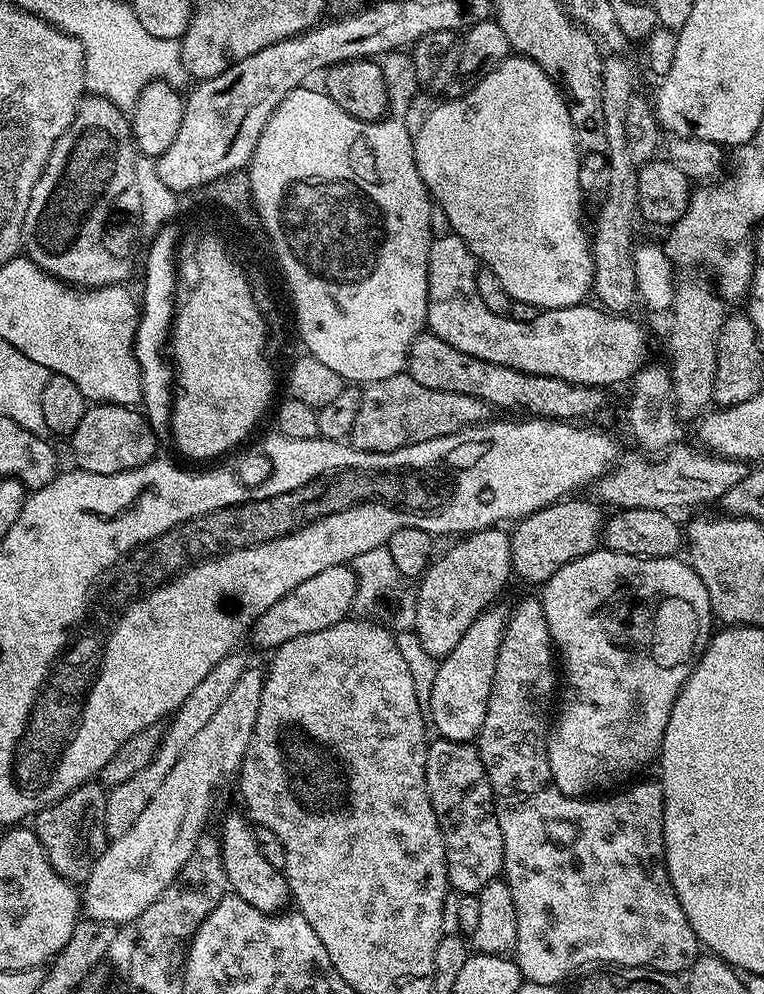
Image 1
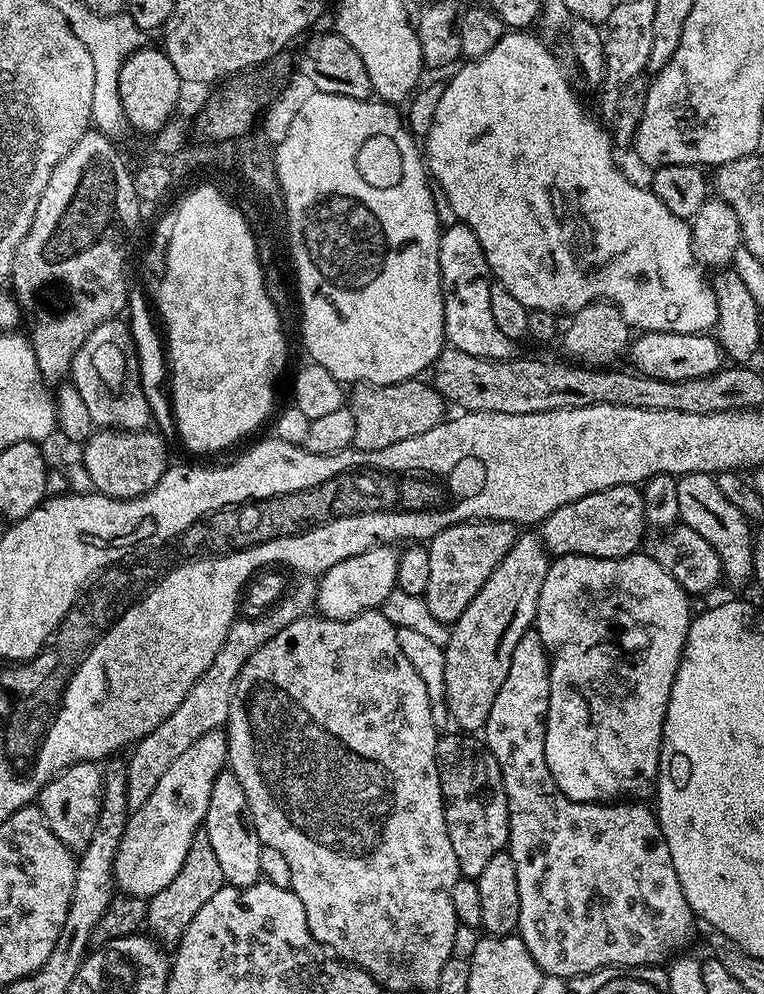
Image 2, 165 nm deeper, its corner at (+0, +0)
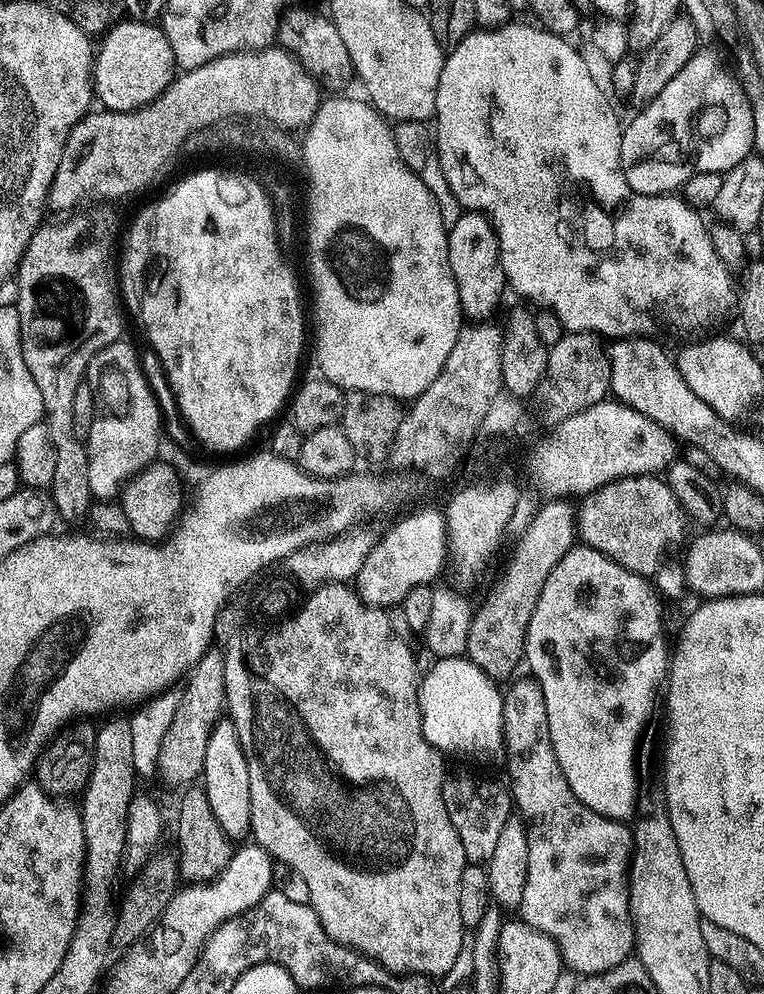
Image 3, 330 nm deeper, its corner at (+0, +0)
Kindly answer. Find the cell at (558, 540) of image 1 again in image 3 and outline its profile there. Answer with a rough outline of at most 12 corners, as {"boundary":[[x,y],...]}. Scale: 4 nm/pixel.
{"boundary":[[656,474],[578,508],[579,539],[645,578],[683,542],[684,507]]}

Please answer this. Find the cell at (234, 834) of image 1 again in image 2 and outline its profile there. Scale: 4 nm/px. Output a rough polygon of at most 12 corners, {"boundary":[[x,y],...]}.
{"boundary":[[214,780],[202,832],[225,885],[261,883],[246,790]]}

